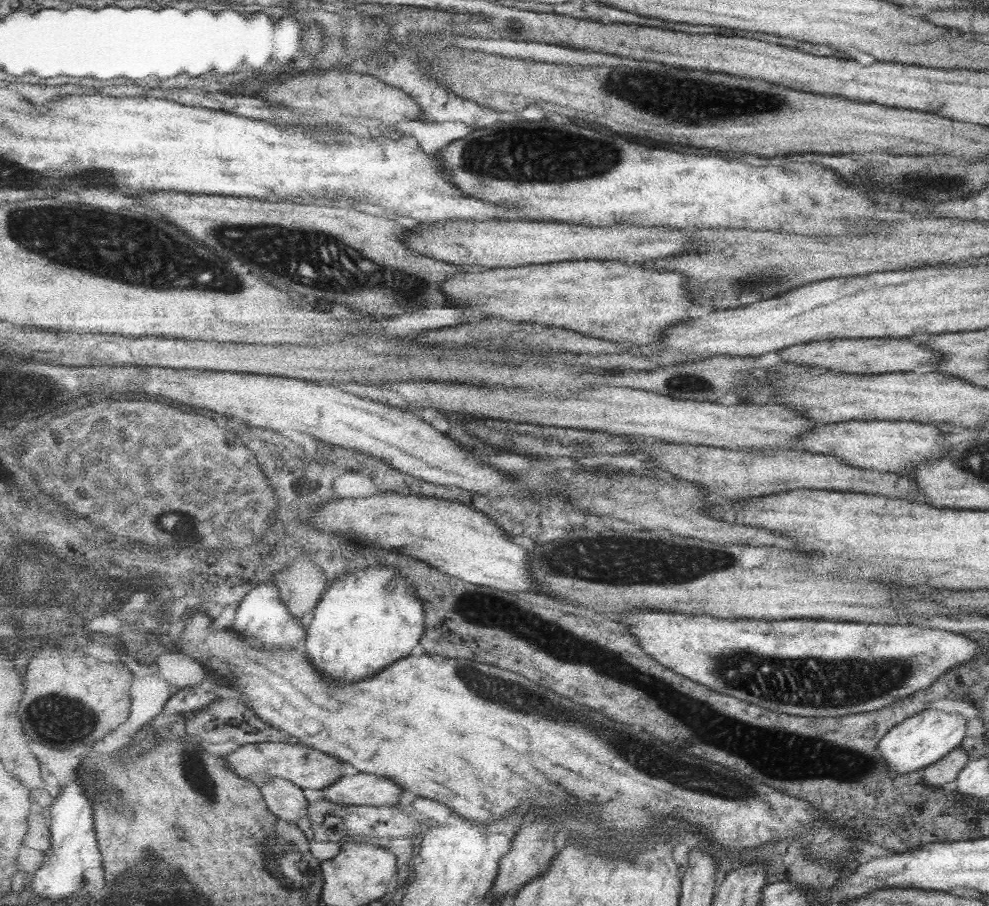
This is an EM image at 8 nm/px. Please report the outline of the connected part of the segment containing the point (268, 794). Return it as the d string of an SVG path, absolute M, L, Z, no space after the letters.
M270 778L267 785L260 787L268 803L269 810L287 822L297 822L308 815L310 803L303 794L303 789L285 778Z

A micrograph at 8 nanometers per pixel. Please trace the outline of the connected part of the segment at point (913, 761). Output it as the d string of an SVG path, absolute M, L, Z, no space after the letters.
M925 709L896 724L879 740L877 750L893 774L907 774L937 762L944 754L958 748L964 737L965 717L959 713L945 713Z

